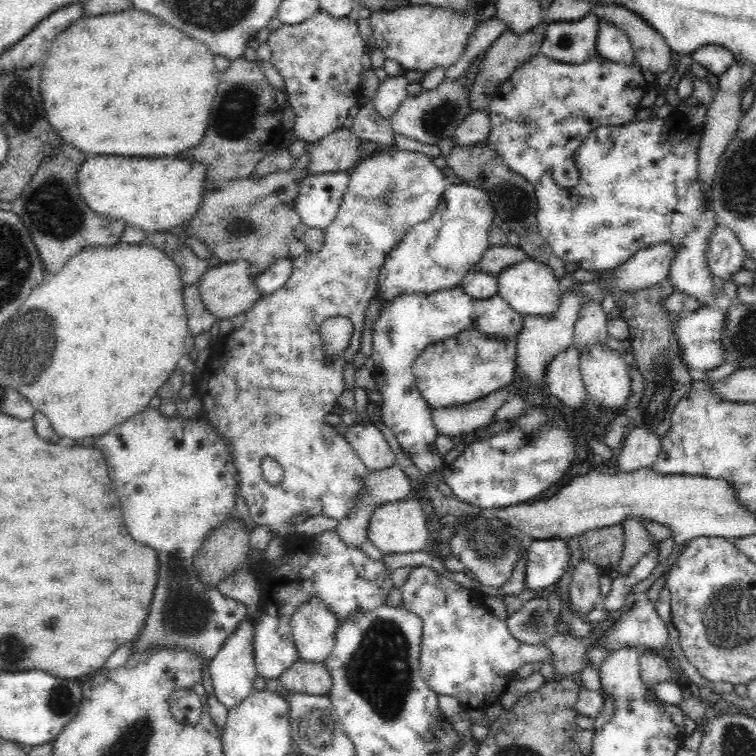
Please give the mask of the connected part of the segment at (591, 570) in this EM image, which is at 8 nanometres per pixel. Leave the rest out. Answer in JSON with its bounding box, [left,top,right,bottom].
[570,563,601,616]

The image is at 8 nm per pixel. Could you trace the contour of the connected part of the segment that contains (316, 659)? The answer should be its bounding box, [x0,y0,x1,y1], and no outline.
[290,598,338,664]

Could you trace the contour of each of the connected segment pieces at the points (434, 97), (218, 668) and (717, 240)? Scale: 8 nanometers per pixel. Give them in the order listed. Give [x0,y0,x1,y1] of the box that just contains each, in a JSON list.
[[389,75,471,146],[210,619,257,709],[706,221,747,282]]

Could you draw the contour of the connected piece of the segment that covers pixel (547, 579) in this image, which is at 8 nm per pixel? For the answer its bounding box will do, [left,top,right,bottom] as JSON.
[525,539,570,593]

